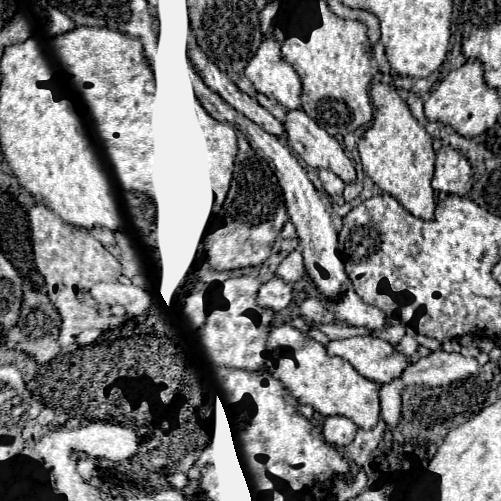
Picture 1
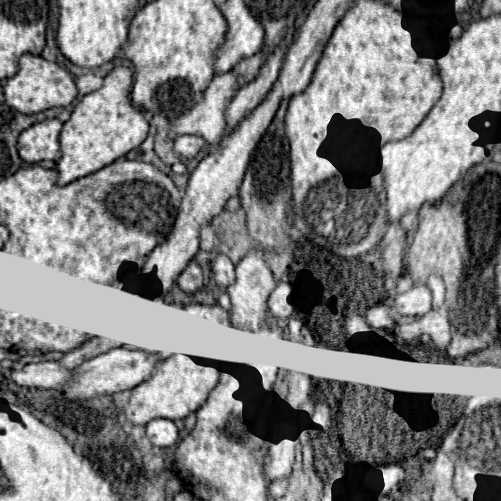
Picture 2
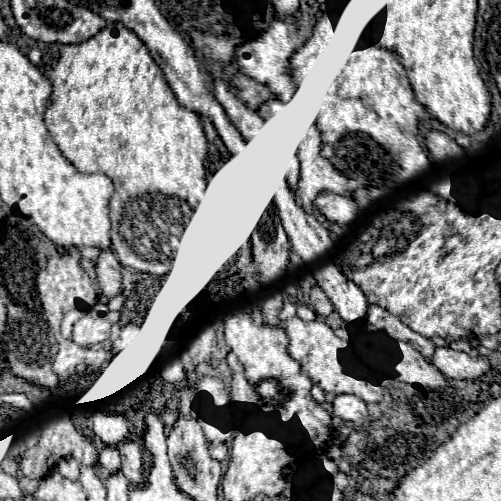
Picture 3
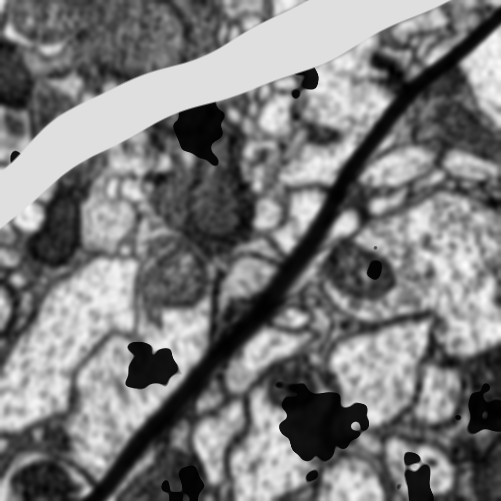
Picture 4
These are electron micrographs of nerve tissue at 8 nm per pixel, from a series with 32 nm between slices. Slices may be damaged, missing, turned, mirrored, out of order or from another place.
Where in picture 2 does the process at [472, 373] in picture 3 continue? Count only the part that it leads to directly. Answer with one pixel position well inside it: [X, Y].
[53, 374]

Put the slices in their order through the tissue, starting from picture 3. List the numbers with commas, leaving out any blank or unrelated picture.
3, 2, 4, 1

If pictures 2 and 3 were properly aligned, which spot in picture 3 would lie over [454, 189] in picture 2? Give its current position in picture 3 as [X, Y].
[42, 239]

